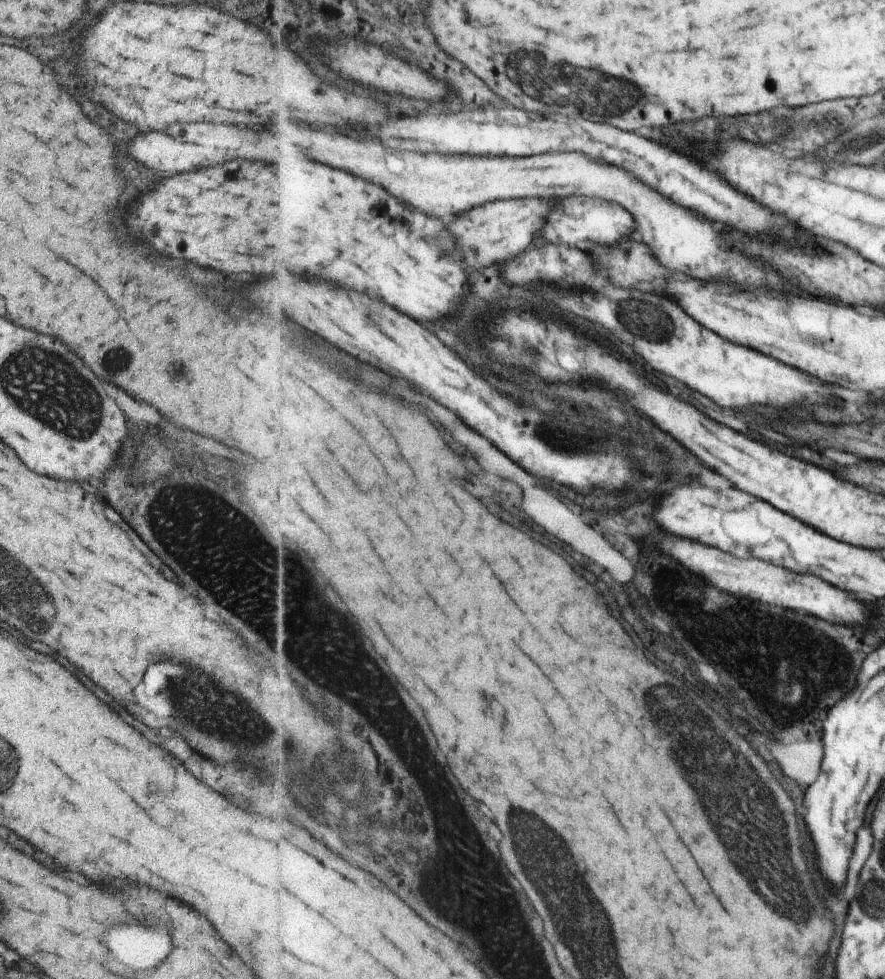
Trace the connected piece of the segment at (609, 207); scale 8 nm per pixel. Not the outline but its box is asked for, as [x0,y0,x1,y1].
[543,196,635,250]

